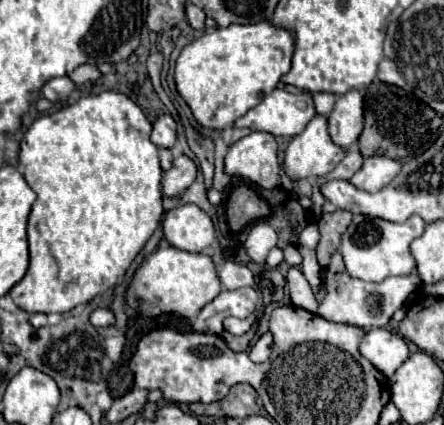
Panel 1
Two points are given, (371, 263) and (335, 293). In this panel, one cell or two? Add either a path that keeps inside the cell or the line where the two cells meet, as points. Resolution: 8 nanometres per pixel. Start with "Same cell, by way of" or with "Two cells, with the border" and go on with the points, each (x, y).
Two cells, with the border (344, 261), (345, 270), (348, 270), (348, 273), (353, 278), (372, 283), (381, 283), (384, 279), (393, 278), (393, 276), (409, 275), (416, 271)

